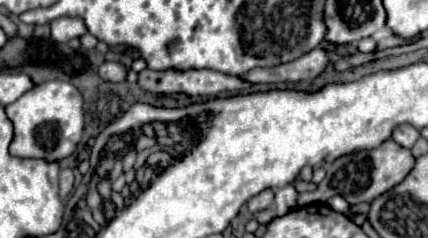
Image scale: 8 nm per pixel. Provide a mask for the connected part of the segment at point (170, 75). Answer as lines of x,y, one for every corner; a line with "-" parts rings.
142,70
138,74
138,86
148,92
186,92
190,96
208,96
216,98
224,92
240,92
250,88
248,80
226,76
222,72
214,70
166,70
166,72
154,72
154,70

